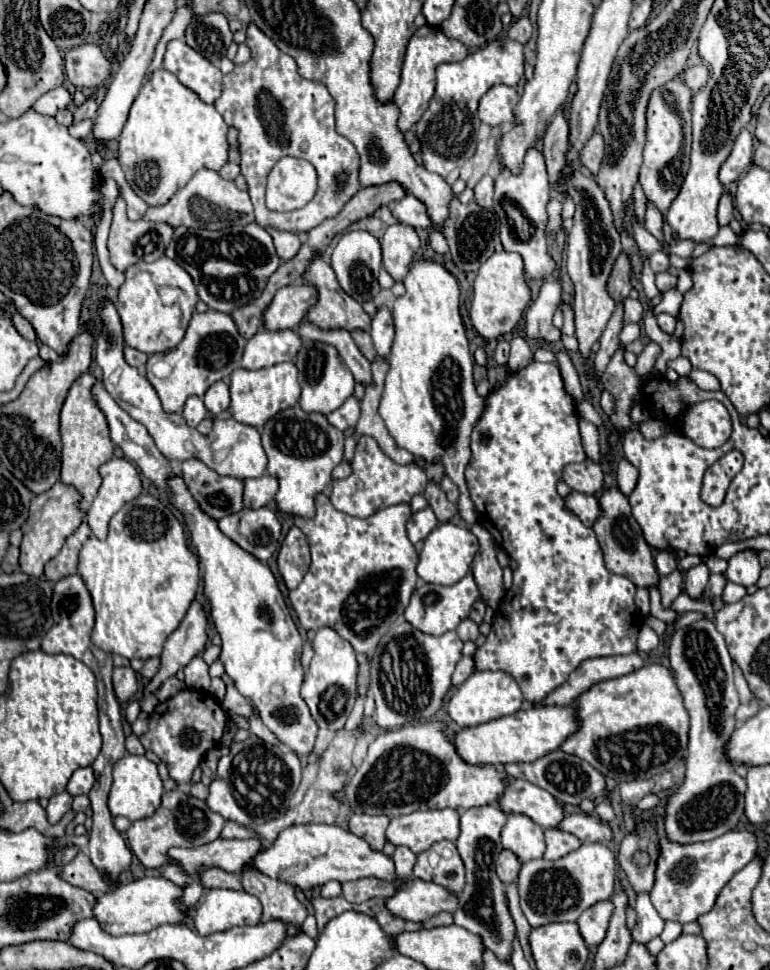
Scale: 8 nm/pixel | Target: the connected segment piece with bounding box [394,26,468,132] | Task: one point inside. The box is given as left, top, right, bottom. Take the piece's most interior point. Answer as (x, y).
(428, 47)

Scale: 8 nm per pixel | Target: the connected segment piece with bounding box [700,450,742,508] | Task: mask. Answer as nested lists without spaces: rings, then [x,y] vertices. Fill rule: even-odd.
[[[732,450],[724,454],[718,462],[714,462],[706,470],[702,480],[702,492],[700,492],[702,500],[712,508],[720,506],[724,502],[732,478],[740,472],[740,468],[742,468],[742,454],[738,450]]]

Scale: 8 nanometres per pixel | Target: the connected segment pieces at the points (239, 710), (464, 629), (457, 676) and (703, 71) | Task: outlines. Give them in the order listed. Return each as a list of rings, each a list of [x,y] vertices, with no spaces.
[[[228,686],[222,708],[228,714],[240,714],[240,716],[246,716],[246,718],[258,718],[256,712],[252,712],[252,704],[248,704],[248,700],[244,700],[244,696],[240,696],[240,692],[234,686]]]
[[[466,618],[466,620],[462,620],[460,624],[458,624],[458,628],[456,628],[456,632],[458,632],[458,636],[466,642],[466,640],[476,640],[478,636],[480,636],[480,632],[478,632],[478,624],[474,622],[474,620],[470,620],[470,618]]]
[[[462,656],[460,662],[456,664],[456,670],[454,670],[454,676],[452,676],[452,684],[460,686],[474,670],[476,670],[474,668],[474,658],[472,656]]]
[[[702,64],[690,66],[690,68],[686,68],[684,72],[680,72],[678,76],[682,76],[682,78],[684,78],[684,82],[692,88],[692,92],[694,92],[694,94],[696,94],[696,92],[706,84],[706,80],[710,78],[708,68],[706,68],[706,66],[702,66]]]

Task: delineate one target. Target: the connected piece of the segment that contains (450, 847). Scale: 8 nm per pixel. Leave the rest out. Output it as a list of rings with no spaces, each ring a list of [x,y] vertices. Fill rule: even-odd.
[[[450,840],[436,842],[430,850],[418,854],[412,874],[414,878],[440,884],[448,888],[448,892],[464,888],[464,864],[454,842]]]

